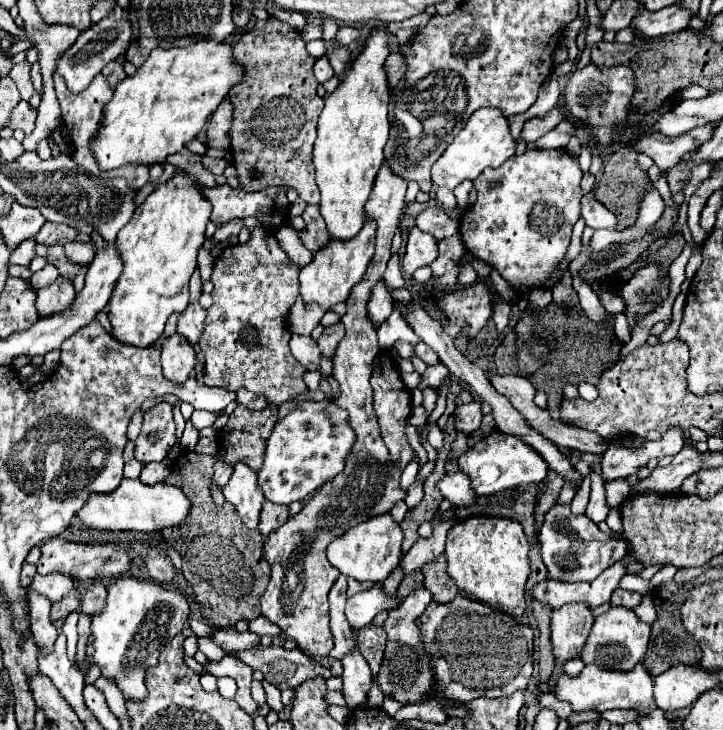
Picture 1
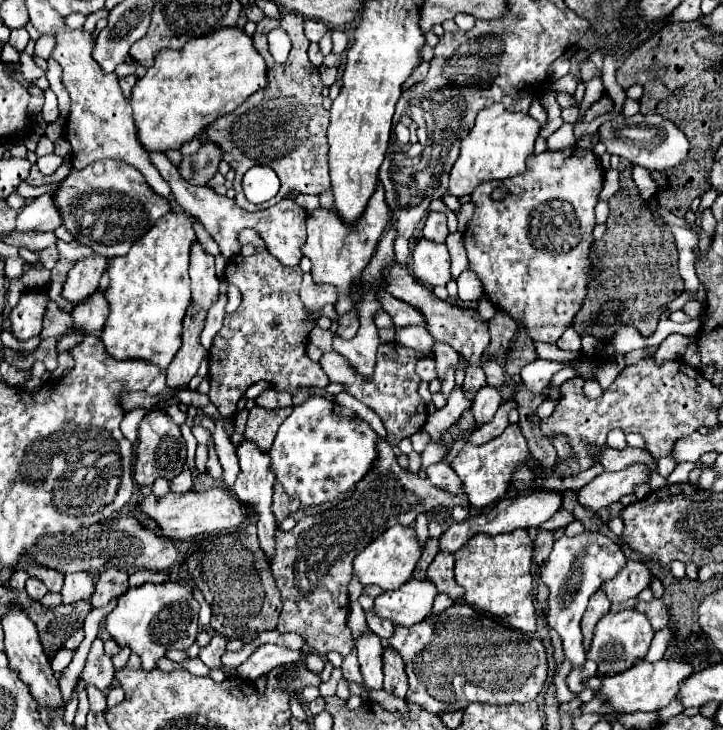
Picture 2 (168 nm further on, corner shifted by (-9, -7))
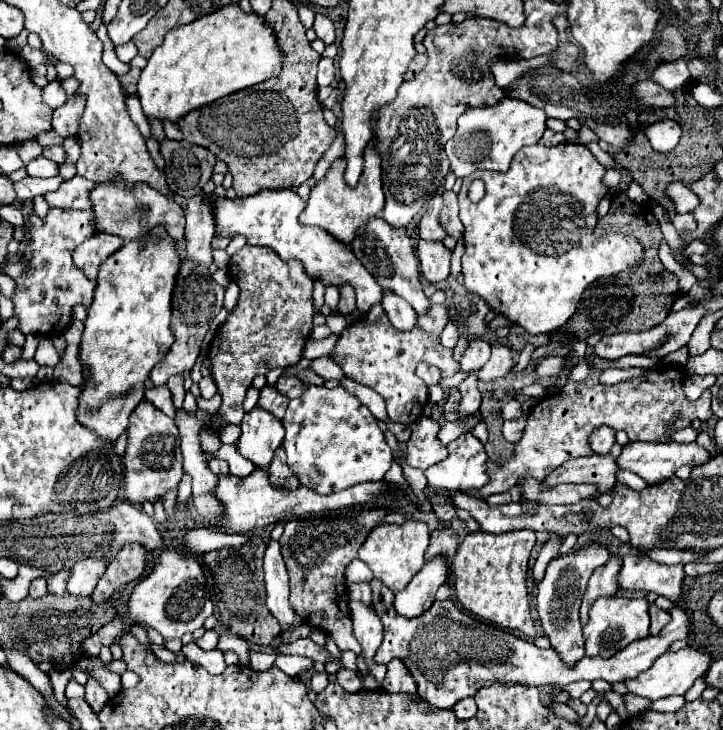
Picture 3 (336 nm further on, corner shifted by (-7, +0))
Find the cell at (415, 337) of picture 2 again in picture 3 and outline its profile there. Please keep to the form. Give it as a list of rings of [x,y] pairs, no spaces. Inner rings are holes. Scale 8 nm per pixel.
[[[384,290],[384,310],[386,310],[386,316],[390,320],[390,324],[400,330],[400,332],[410,332],[414,326],[416,326],[416,310],[400,300],[400,296],[396,296],[394,292],[388,292]]]

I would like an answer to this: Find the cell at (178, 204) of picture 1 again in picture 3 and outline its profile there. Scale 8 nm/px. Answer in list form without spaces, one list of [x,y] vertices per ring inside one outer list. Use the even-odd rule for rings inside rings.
[[[154,226],[150,238],[130,240],[108,256],[98,274],[94,302],[88,308],[80,342],[80,362],[90,366],[92,384],[78,400],[78,420],[110,442],[126,432],[128,416],[144,400],[144,382],[150,370],[174,344],[170,330],[172,294],[182,260],[176,242],[164,226]]]

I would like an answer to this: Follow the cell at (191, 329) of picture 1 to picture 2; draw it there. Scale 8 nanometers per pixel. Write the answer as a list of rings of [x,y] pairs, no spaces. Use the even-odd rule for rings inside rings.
[[[194,241],[190,247],[190,279],[192,279],[192,303],[202,309],[218,299],[218,279],[214,275],[214,257]]]

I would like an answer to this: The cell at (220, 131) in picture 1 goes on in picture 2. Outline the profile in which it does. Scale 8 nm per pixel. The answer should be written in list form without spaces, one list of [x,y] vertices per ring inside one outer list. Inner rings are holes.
[[[206,143],[198,153],[188,155],[178,165],[182,179],[192,185],[208,185],[208,181],[218,173],[218,163],[222,161],[222,151],[214,143]]]

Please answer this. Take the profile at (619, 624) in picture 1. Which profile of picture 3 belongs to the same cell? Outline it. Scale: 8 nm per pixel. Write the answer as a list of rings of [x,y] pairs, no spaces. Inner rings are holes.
[[[600,598],[594,602],[590,610],[590,622],[584,626],[584,640],[586,640],[586,656],[602,656],[610,658],[616,652],[624,650],[630,642],[646,638],[650,632],[650,618],[648,618],[648,600],[646,598]]]

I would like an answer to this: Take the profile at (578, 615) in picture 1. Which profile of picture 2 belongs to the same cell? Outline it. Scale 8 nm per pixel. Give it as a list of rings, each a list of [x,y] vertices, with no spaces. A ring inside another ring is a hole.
[[[598,589],[592,597],[590,597],[590,603],[588,603],[588,609],[582,617],[582,633],[584,633],[584,647],[588,649],[590,647],[590,641],[592,641],[592,633],[594,633],[594,627],[596,623],[610,611],[610,601],[606,599],[606,593],[602,589]]]

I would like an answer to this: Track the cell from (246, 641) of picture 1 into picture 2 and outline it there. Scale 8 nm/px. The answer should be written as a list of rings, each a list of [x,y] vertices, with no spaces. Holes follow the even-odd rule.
[[[260,645],[250,657],[248,657],[248,677],[244,679],[258,679],[280,665],[292,665],[302,659],[300,651],[290,651],[278,645]]]

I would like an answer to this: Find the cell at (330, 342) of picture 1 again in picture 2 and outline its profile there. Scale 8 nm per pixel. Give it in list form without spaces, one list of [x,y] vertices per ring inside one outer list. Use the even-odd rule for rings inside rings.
[[[352,307],[348,313],[344,313],[340,319],[338,319],[338,331],[336,335],[344,337],[344,339],[352,339],[358,331],[358,313],[356,313],[356,307]]]

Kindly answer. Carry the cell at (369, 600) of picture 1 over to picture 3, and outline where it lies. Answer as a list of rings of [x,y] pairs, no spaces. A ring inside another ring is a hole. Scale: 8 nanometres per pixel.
[[[440,556],[424,564],[424,568],[410,580],[410,584],[394,594],[394,610],[404,618],[414,618],[424,614],[432,602],[436,590],[446,582],[448,566]]]

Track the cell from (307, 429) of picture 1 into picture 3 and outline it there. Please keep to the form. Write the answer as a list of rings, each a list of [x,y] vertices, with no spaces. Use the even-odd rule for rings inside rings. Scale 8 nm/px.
[[[308,386],[300,398],[290,400],[282,424],[286,430],[282,448],[288,456],[288,468],[300,480],[302,486],[318,494],[338,492],[360,482],[378,482],[390,470],[392,450],[386,444],[384,434],[376,424],[376,418],[354,394],[346,392],[342,386],[336,386],[334,390],[328,390],[326,386]]]

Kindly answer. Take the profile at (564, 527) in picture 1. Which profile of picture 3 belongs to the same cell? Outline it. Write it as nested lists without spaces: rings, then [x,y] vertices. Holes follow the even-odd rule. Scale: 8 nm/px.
[[[600,542],[584,544],[578,550],[552,558],[546,568],[544,580],[538,584],[536,610],[540,616],[540,624],[544,628],[544,634],[550,638],[552,648],[562,656],[562,660],[566,664],[574,664],[576,660],[580,660],[584,656],[584,636],[582,636],[582,626],[578,620],[578,610],[580,610],[582,596],[584,596],[592,570],[606,564],[610,560],[610,556],[612,556],[610,550]]]

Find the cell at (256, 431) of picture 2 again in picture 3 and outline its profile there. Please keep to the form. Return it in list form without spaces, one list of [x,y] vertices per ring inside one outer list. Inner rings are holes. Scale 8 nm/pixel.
[[[264,386],[260,390],[260,400],[258,400],[258,408],[270,412],[274,418],[282,420],[284,418],[284,412],[288,408],[288,398],[282,396],[274,386]]]

